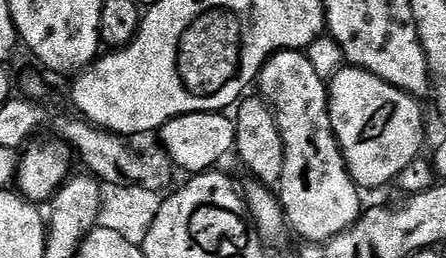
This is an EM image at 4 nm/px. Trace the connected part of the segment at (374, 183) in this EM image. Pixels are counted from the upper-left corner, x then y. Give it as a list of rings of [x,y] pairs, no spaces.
[[[345,67],[339,69],[334,76],[327,82],[328,86],[328,114],[330,115],[330,123],[334,127],[334,135],[340,144],[340,150],[344,156],[346,167],[350,171],[350,175],[355,179],[357,186],[361,190],[380,189],[383,185],[391,186],[395,182],[397,175],[403,171],[407,165],[419,158],[422,151],[420,148],[424,145],[424,109],[420,106],[421,102],[413,97],[411,93],[403,93],[398,87],[394,87],[390,83],[386,83],[382,79],[378,79],[374,74],[368,73],[364,69],[357,69],[355,67]]]

